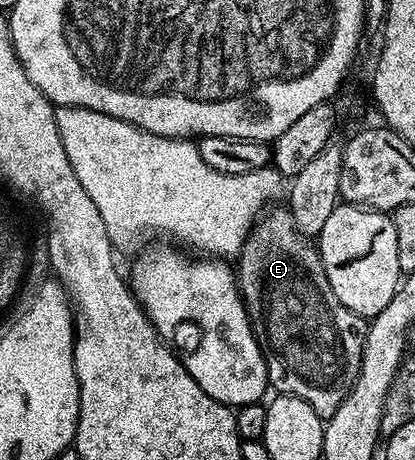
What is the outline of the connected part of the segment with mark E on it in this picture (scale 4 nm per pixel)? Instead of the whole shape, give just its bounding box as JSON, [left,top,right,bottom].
[234,205,366,420]

